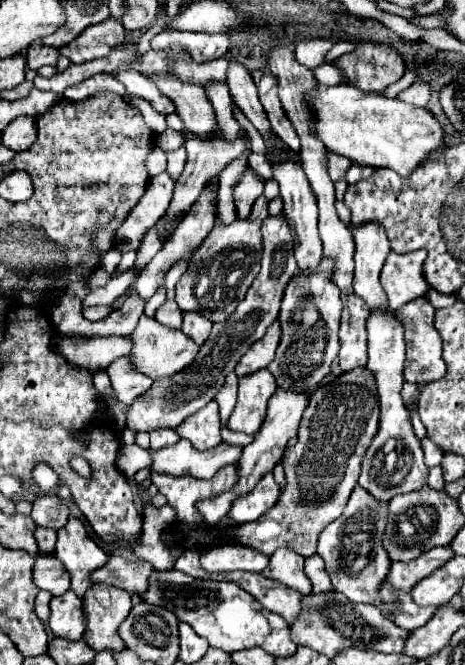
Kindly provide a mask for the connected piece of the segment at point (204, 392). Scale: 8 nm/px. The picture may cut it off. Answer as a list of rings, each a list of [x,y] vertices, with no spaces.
[[[285,215],[267,217],[261,223],[261,235],[263,235],[263,259],[261,259],[261,271],[257,273],[253,285],[249,287],[245,299],[237,305],[237,309],[221,323],[213,323],[211,335],[201,347],[195,361],[179,371],[177,375],[171,375],[167,379],[155,381],[149,393],[137,397],[133,405],[127,411],[127,427],[133,431],[153,431],[161,427],[175,429],[185,421],[185,417],[199,411],[203,405],[207,405],[217,389],[223,385],[227,373],[231,373],[249,349],[251,343],[261,339],[267,331],[267,327],[277,319],[279,305],[283,299],[285,285],[293,277],[293,269],[297,269],[297,261],[293,257],[293,229],[289,229],[289,221]]]

